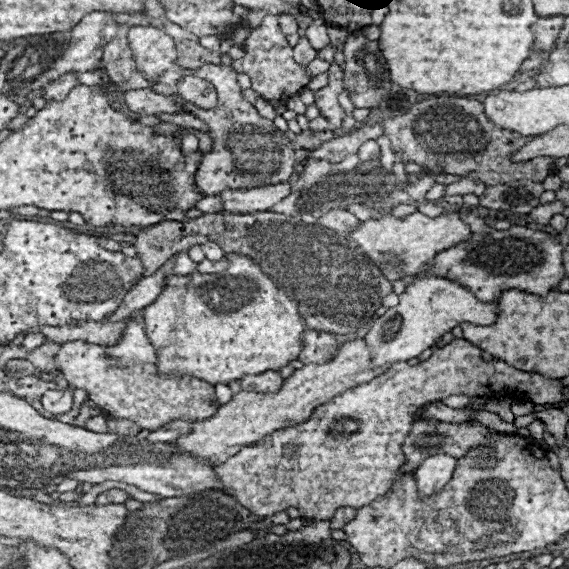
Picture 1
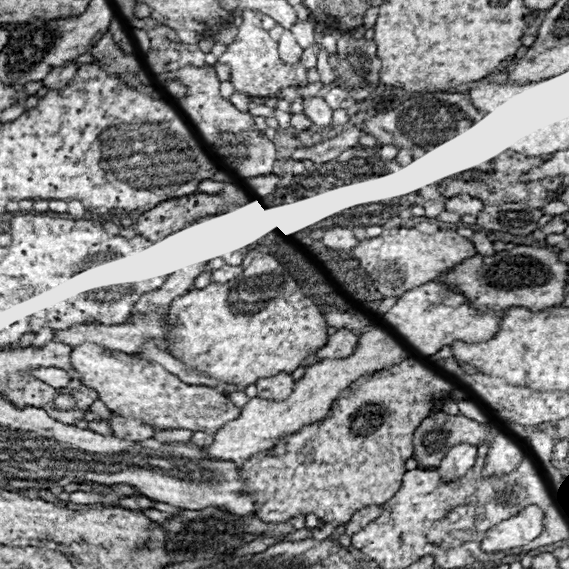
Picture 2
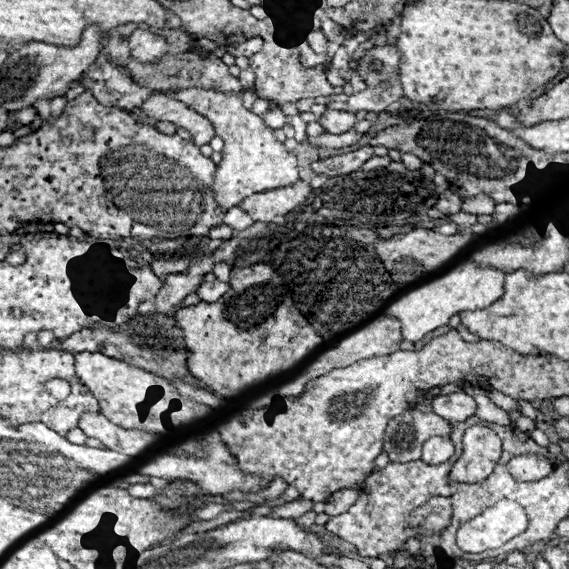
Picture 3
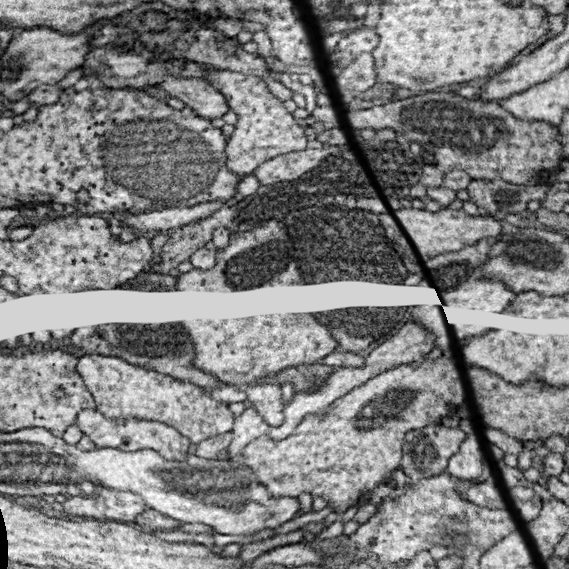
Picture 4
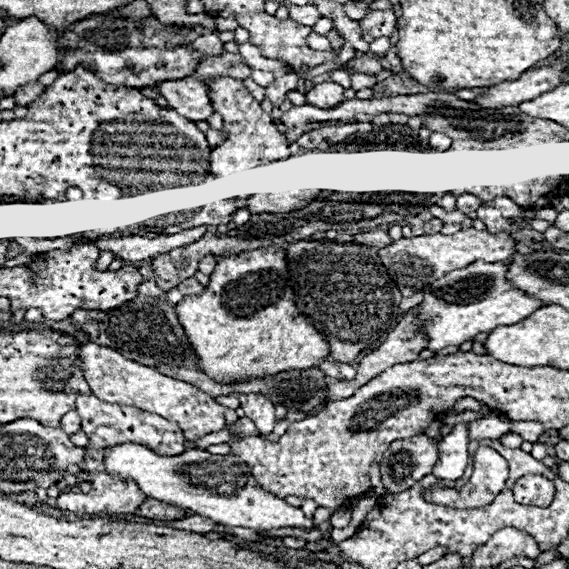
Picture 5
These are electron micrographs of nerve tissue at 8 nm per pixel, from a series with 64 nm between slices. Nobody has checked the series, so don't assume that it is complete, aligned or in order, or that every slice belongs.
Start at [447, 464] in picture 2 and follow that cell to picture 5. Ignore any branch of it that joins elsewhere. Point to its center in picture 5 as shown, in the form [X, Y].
[453, 453]

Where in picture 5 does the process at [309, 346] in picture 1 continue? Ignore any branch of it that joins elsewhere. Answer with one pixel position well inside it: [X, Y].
[339, 372]

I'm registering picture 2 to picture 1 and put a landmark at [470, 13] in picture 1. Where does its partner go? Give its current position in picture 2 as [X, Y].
[456, 6]

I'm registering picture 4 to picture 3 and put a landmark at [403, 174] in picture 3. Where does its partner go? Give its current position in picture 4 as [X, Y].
[380, 152]

